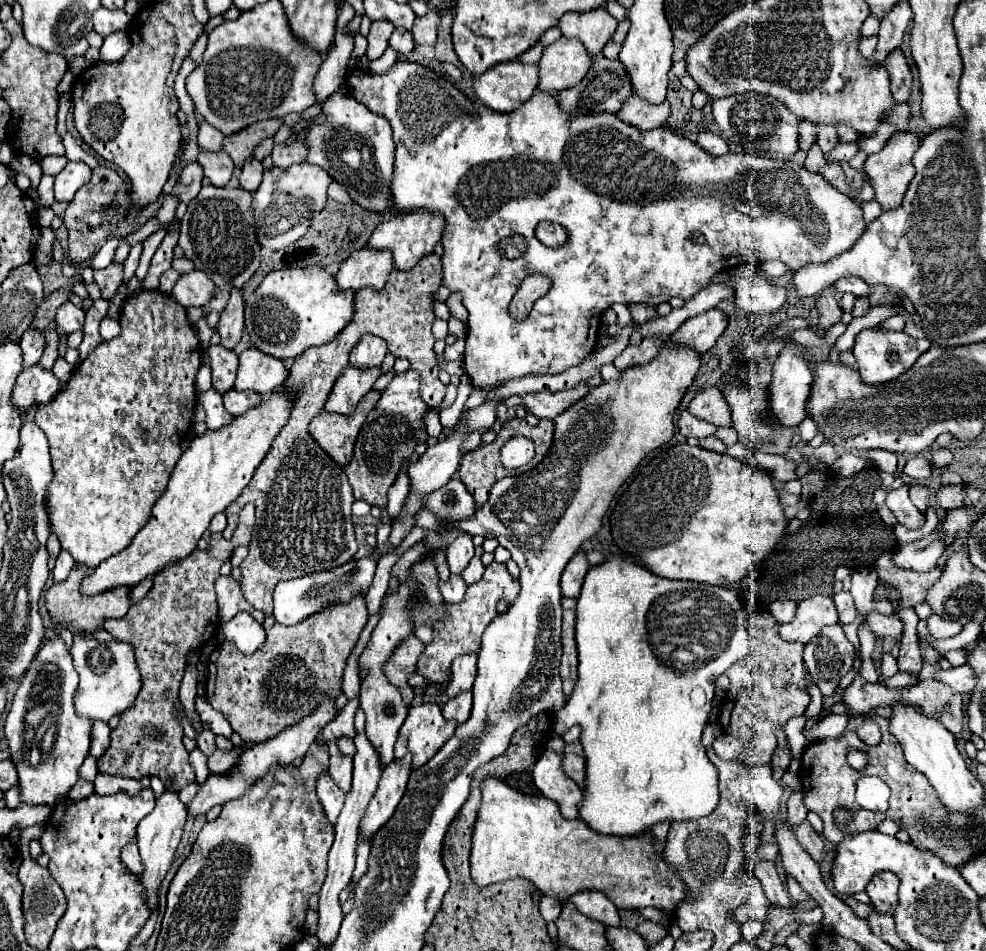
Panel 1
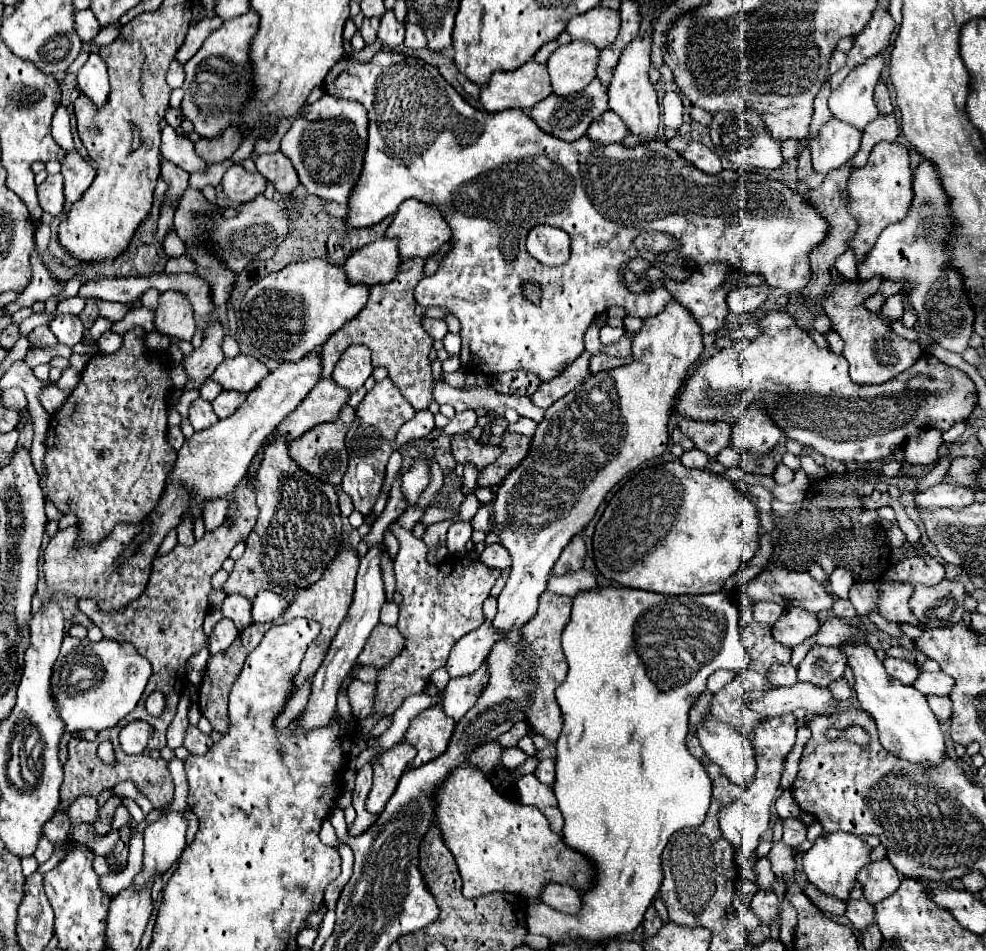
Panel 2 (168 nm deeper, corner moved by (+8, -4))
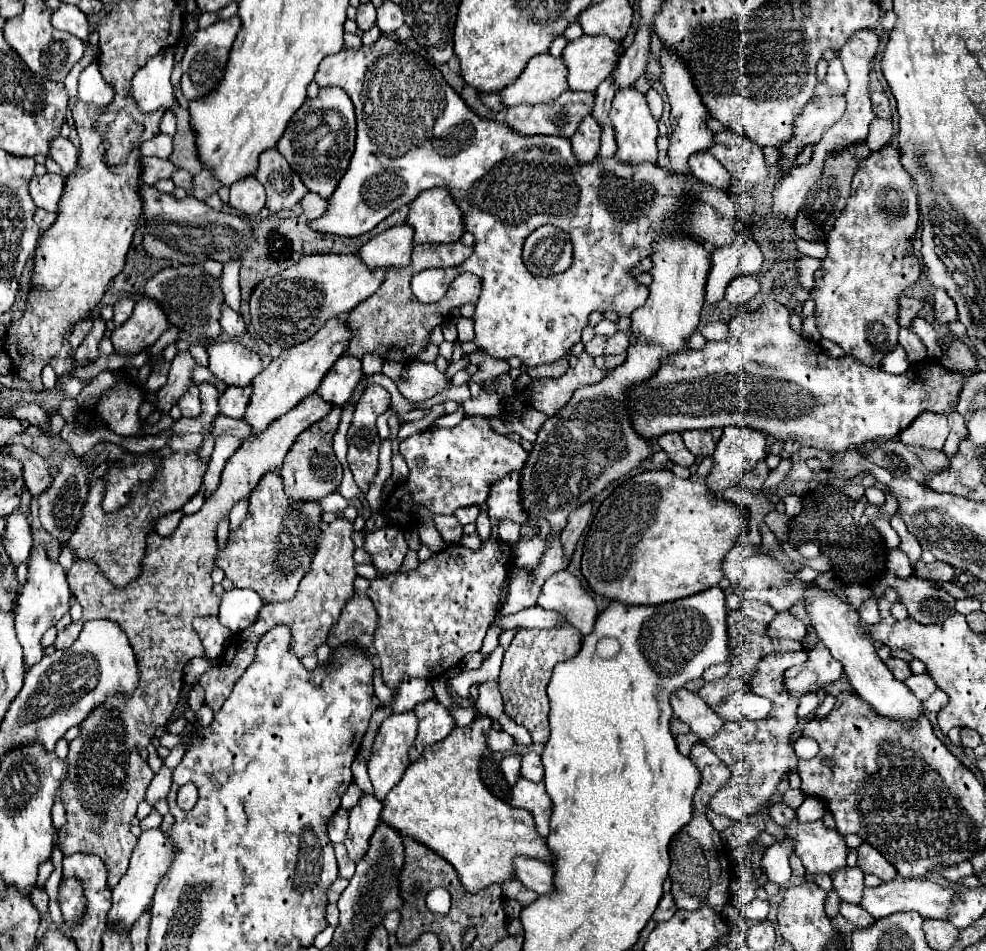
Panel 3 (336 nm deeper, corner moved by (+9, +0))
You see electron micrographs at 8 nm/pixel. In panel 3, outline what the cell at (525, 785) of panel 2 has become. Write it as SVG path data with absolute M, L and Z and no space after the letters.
M520 779L514 787L512 787L512 797L510 797L510 805L518 807L518 809L526 809L532 813L534 823L536 823L536 831L540 837L548 835L548 819L552 813L552 799L548 797L544 783L532 783L526 779Z

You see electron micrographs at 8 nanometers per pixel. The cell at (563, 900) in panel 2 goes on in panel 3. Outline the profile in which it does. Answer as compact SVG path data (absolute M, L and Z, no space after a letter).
M516 857L514 859L514 873L516 879L530 891L544 895L554 889L554 873L546 861Z

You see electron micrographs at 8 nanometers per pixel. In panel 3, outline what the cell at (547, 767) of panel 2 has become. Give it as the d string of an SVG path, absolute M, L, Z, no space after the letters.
M530 751L530 753L524 753L524 755L522 755L520 775L526 777L528 781L542 781L544 769L542 769L540 755L536 755L536 753L532 753L532 751Z

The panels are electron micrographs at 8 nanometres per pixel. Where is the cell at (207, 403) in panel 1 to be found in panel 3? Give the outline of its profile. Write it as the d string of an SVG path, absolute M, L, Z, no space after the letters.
M196 385L188 387L188 391L178 399L178 407L182 411L182 417L198 417L200 415L200 399L198 399Z

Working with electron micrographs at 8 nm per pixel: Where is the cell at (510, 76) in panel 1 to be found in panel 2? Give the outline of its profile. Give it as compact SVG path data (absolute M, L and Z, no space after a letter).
M527 61L515 71L495 71L491 81L481 87L479 101L485 111L531 109L537 101L551 95L547 67Z

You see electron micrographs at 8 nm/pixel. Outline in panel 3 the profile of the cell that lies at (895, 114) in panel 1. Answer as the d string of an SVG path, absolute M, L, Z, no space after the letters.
M876 117L870 123L870 133L868 133L866 143L872 151L876 151L876 149L882 149L886 143L890 143L890 137L892 137L892 121Z

